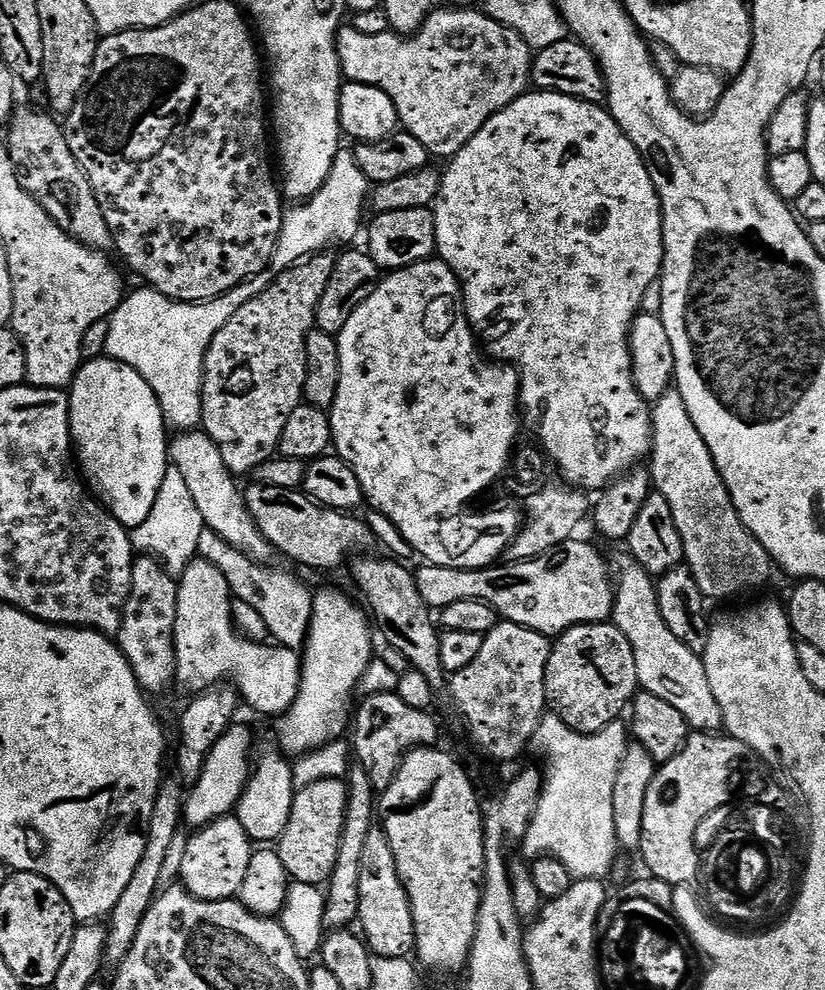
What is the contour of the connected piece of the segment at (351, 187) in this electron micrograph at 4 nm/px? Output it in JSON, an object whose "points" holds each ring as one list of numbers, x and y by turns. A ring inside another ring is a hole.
{"points":[[341,150,339,154,334,158,334,166,330,166,330,174,326,178,326,182,322,182,322,190,318,190,318,194,314,194,309,200,305,200,303,202,296,202,291,205,285,211,284,221,282,222,282,230,280,231,280,237,278,238,278,246,276,247,276,252,272,255,272,263,270,265,271,271,273,273,279,274,285,272,287,268,294,268,297,264,308,259,309,256,314,256,320,253,323,253,325,250,331,249,328,248,331,244,344,244,340,246,348,246,352,239,355,238,356,235,361,235,362,232,362,224,360,228,360,219,364,216,364,208,366,212,366,205,370,200,370,185,368,179,366,178,366,174,362,174,362,169,358,167,358,162,356,161,355,151,352,150]]}

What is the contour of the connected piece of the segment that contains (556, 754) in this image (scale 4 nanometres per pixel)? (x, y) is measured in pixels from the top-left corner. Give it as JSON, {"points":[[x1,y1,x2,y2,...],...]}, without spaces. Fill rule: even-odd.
{"points":[[551,714,540,719,534,744,548,755,548,765,543,765,544,791,540,793,536,813,522,841,525,857,552,856,577,880,604,880,611,873,618,859,614,834,614,778,618,778,618,766,630,743,629,729,622,724,608,724,601,732,585,734,576,732]]}

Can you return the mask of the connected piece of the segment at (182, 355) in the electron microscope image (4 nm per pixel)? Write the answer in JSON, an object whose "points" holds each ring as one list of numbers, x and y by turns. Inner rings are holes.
{"points":[[266,271,242,281,218,298,194,304,172,300,154,288,140,286,137,292,129,291,113,310,108,320,110,334,106,337,106,353,146,378,162,406,165,421,173,429,199,429,202,424,204,359,210,342,214,342,214,334,218,334,218,330,222,330,222,326,226,326,250,298,262,294,273,279,273,273]]}

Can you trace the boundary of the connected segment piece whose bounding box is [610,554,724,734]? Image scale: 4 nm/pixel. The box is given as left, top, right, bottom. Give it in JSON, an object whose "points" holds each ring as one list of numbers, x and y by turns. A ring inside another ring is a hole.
{"points":[[623,555,610,564,614,573,612,614,616,627,626,634,634,650,640,688,670,702,670,706,686,718,692,732,719,733,724,728,722,706,718,706,718,698,714,698,714,690,710,690,710,678,706,678,703,659,674,638,674,630,666,626,666,618,662,618,662,610,658,606,653,577,635,563,631,555]]}

